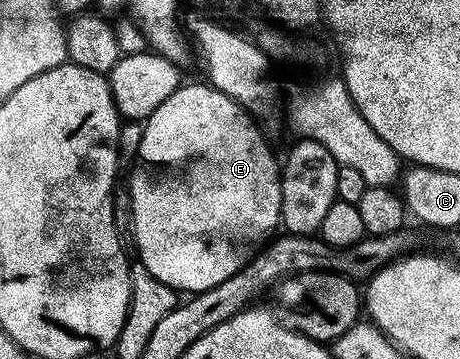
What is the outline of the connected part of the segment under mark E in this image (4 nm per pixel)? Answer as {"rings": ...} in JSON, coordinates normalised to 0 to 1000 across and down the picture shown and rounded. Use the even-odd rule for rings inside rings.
{"rings":[[[452,231],[409,234],[378,251],[313,337],[307,404],[298,412],[298,471],[280,501],[280,591],[289,599],[289,669],[298,677],[300,708],[307,710],[300,713],[302,733],[328,752],[328,763],[337,763],[346,786],[372,797],[387,816],[426,819],[441,808],[459,808],[459,797],[493,786],[493,774],[502,774],[530,735],[541,733],[570,682],[596,655],[593,632],[611,624],[611,474],[604,437],[600,446],[585,426],[585,401],[576,379],[522,292]]]}

